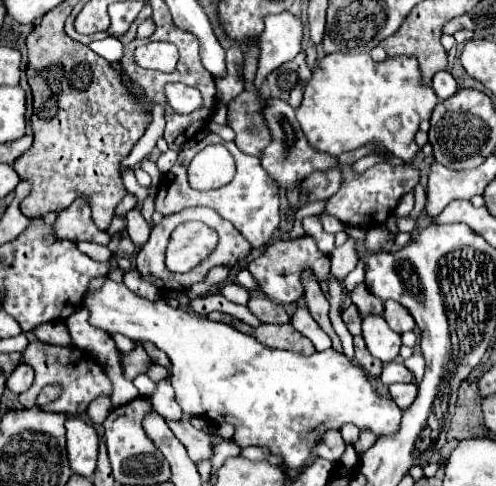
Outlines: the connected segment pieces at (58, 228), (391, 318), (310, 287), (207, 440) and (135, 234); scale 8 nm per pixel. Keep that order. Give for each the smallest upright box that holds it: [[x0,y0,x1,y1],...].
[[54,200,110,244],[382,300,416,334],[302,270,342,352],[168,418,214,464],[126,210,150,246]]

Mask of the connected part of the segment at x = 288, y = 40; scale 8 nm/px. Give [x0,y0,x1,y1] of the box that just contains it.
[256,12,304,88]

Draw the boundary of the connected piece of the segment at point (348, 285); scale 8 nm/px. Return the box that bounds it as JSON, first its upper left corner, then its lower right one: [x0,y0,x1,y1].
[344,262,366,292]

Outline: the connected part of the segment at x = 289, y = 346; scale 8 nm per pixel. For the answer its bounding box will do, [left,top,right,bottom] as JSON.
[208,312,314,356]

